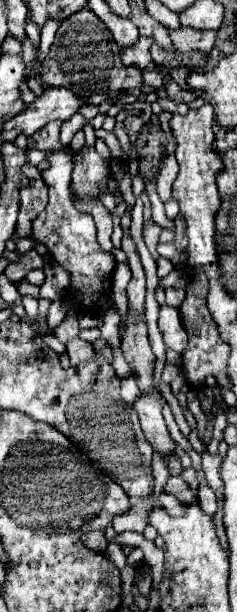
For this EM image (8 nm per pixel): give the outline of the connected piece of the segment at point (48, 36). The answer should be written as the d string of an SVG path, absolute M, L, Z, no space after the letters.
M48 20L41 30L40 36L40 54L36 65L35 74L40 77L42 63L49 53L49 49L54 42L56 31L59 27L56 20Z

